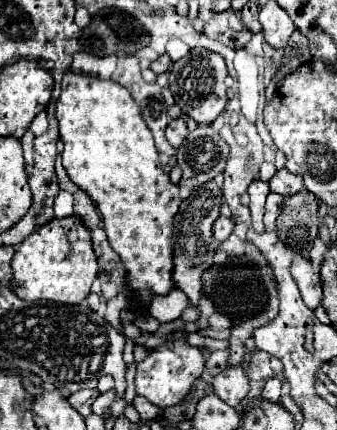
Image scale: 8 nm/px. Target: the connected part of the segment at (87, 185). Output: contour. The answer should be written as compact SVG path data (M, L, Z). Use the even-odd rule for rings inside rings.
M67 71L63 75L63 91L57 101L55 117L59 121L59 133L65 143L61 153L63 167L67 169L71 181L81 187L101 211L105 223L105 233L111 247L119 253L133 287L133 297L137 307L145 307L151 293L167 295L175 283L171 283L173 267L173 239L171 239L171 219L179 209L179 187L169 181L159 163L159 153L153 143L153 135L145 125L139 107L131 93L113 79L101 79L89 73Z

